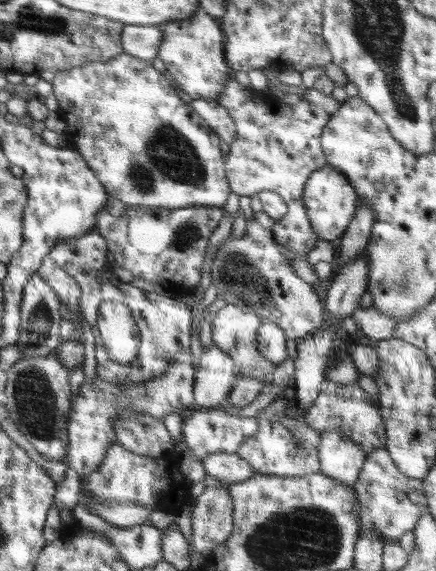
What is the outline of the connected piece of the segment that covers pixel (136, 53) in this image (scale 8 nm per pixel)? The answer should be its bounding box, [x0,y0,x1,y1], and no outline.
[121,24,163,61]

